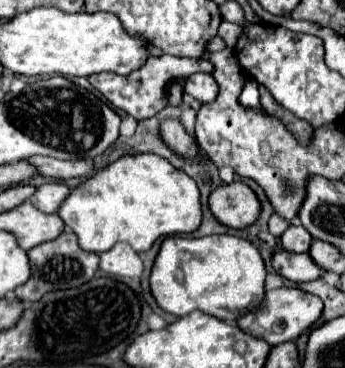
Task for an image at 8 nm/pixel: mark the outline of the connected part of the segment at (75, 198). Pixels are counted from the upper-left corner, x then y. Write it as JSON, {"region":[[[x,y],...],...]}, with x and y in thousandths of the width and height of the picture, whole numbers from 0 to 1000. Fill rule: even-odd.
{"region":[[[429,413],[400,424],[359,424],[284,473],[261,478],[243,500],[209,516],[191,549],[180,549],[168,582],[186,609],[226,636],[226,658],[255,685],[307,685],[342,658],[377,663],[394,685],[423,685],[464,641],[562,630],[586,603],[586,554],[580,516],[539,467],[510,462],[481,429]]]}

